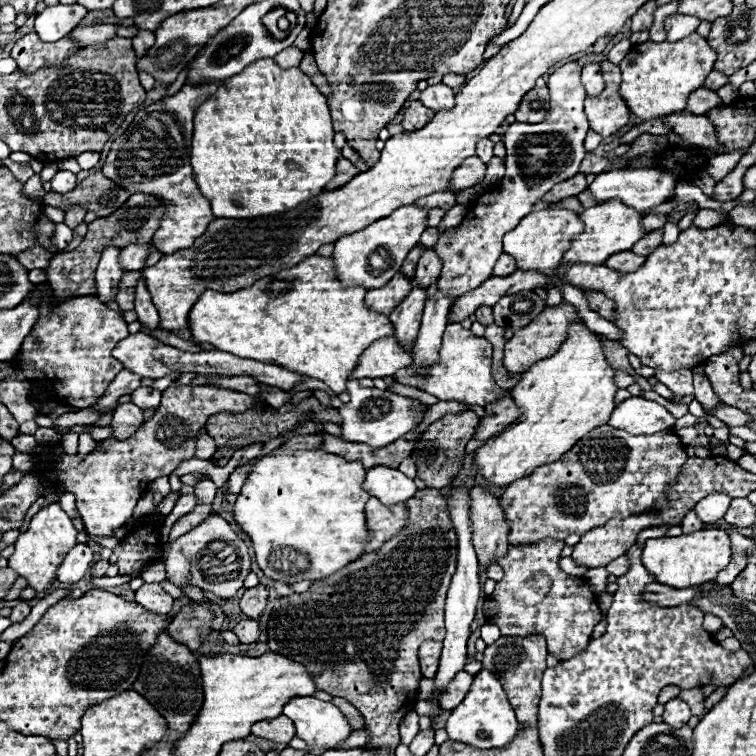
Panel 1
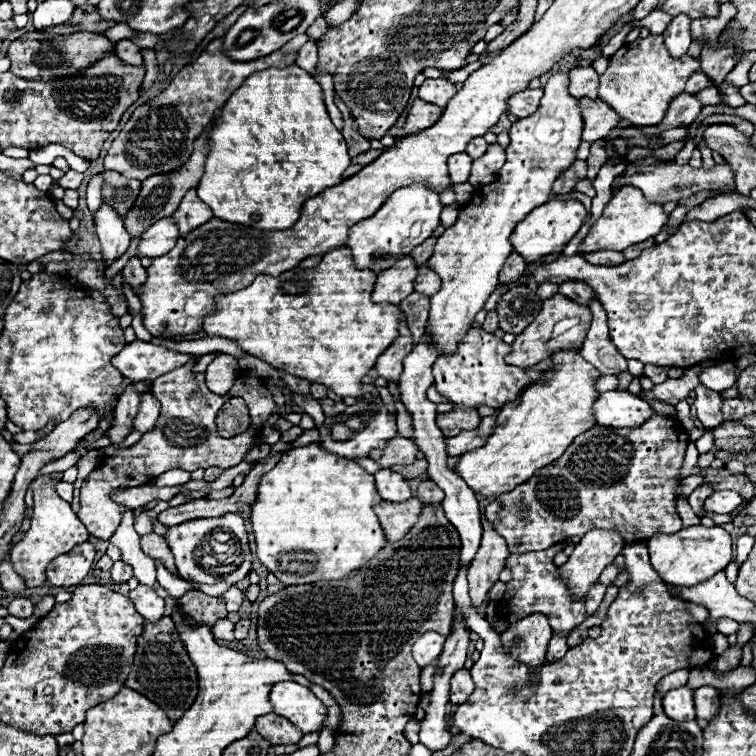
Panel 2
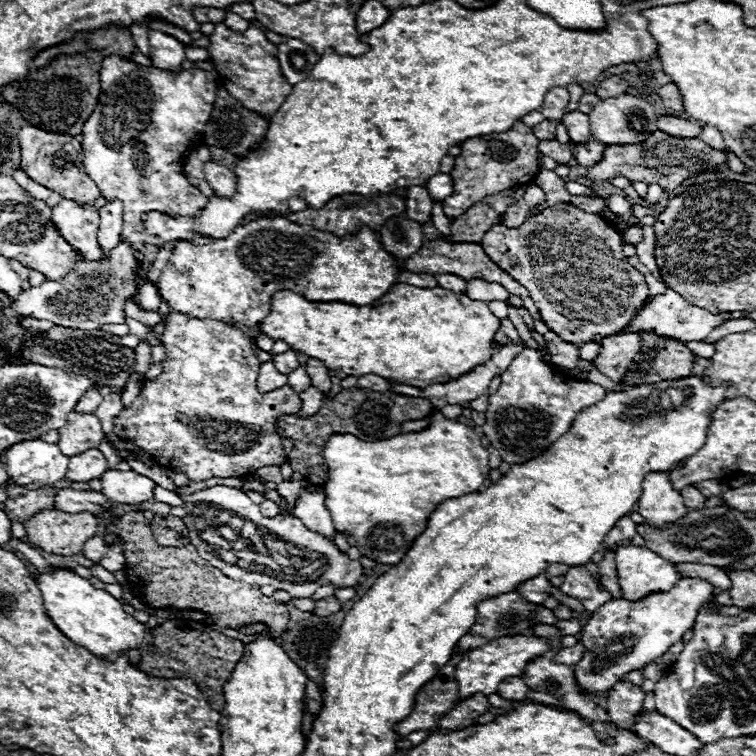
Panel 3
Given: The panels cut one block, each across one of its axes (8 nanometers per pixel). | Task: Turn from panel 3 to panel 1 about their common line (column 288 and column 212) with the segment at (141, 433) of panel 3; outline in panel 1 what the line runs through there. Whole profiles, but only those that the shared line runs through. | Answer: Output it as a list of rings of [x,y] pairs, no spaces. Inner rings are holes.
[[[172,382],[172,386],[162,392],[162,402],[154,416],[142,422],[130,440],[106,438],[98,442],[96,448],[84,458],[78,454],[70,456],[60,450],[60,456],[34,462],[30,474],[38,472],[42,476],[50,474],[50,470],[56,472],[50,482],[52,488],[60,492],[72,492],[76,496],[76,508],[88,534],[110,536],[116,528],[126,524],[136,502],[152,480],[170,476],[182,460],[194,456],[196,434],[206,424],[208,416],[218,412],[242,412],[258,402],[258,396],[248,396],[234,390],[222,390],[214,386],[180,386],[178,382]]]

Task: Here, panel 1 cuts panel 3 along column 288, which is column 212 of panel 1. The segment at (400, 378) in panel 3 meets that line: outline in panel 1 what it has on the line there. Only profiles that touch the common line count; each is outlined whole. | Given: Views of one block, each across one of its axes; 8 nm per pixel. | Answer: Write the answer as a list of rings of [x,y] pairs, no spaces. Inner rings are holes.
[[[314,254],[294,268],[266,276],[234,294],[208,290],[188,314],[192,340],[322,380],[336,394],[346,392],[346,378],[358,364],[360,354],[374,340],[390,336],[394,328],[388,316],[364,306],[366,288],[344,288],[334,278],[332,268],[332,258]]]

